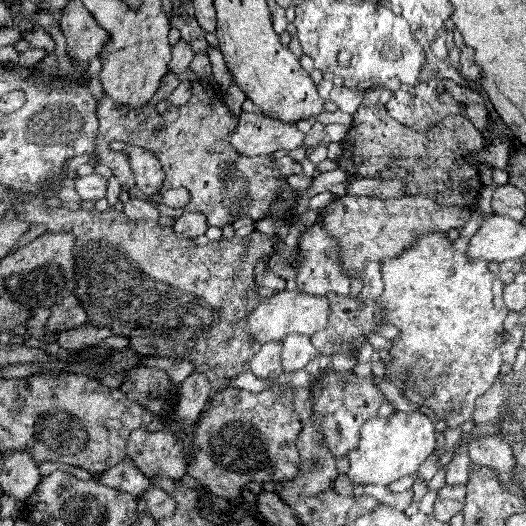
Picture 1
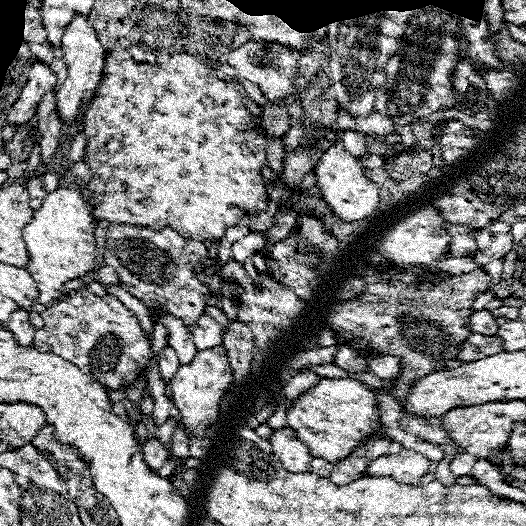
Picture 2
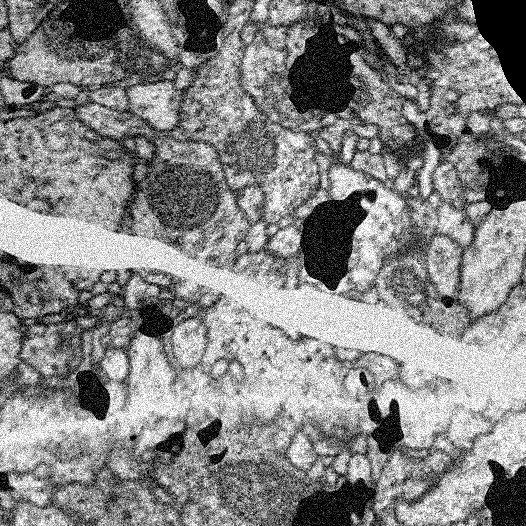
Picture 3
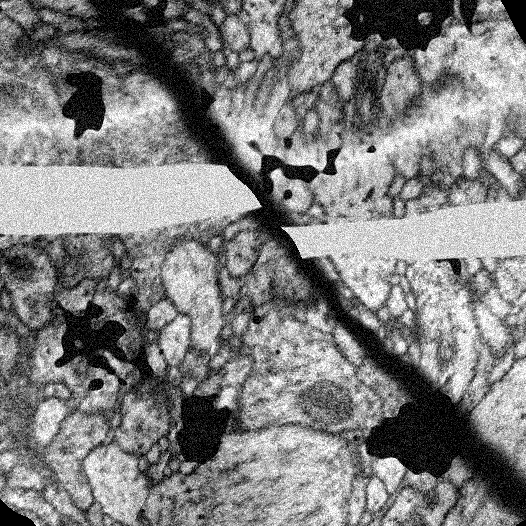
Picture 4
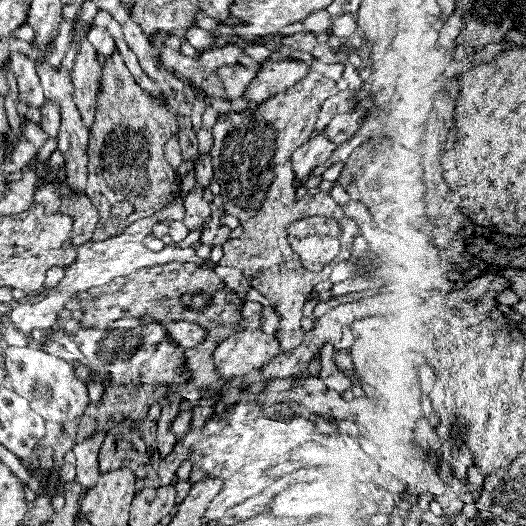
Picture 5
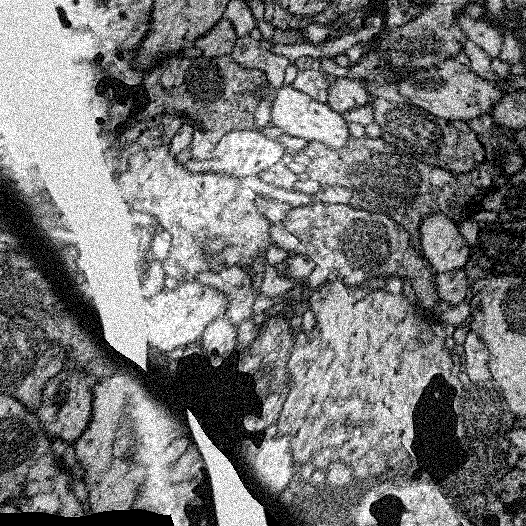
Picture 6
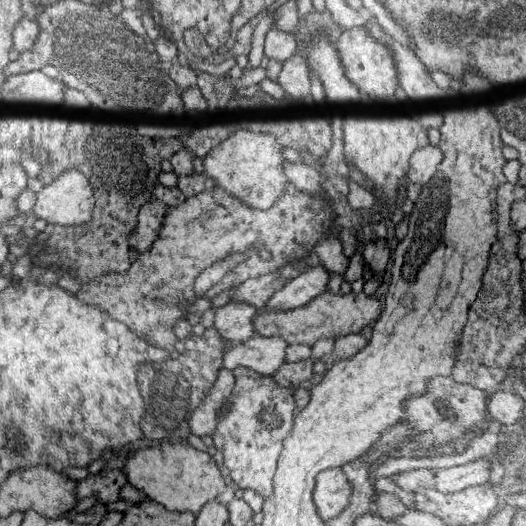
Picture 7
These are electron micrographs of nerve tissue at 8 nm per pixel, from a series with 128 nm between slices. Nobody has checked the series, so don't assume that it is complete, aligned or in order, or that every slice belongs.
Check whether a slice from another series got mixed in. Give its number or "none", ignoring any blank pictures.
5

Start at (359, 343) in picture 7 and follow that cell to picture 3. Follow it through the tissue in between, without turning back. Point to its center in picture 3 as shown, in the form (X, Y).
(190, 517)

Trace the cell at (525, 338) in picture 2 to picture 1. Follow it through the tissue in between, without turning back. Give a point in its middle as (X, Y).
(277, 14)

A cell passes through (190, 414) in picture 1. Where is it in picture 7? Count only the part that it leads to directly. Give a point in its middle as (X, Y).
(239, 514)

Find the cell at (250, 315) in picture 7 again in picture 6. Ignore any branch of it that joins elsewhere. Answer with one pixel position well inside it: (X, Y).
(215, 337)

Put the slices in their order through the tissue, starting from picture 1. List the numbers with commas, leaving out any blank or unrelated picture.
1, 4, 3, 6, 2, 7

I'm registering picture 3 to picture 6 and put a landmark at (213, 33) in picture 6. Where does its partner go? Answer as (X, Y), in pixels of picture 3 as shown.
(446, 266)

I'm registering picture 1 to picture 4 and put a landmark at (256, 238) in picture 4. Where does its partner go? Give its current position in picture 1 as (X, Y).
(258, 254)

